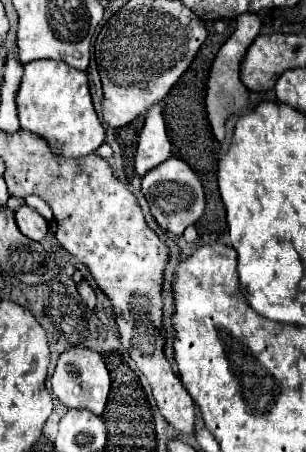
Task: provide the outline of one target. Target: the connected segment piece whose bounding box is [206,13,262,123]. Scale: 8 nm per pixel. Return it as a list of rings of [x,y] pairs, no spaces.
[[[244,13],[240,15],[236,25],[236,31],[230,35],[230,39],[222,45],[222,49],[218,51],[212,69],[210,69],[210,77],[208,77],[208,91],[206,91],[206,111],[208,111],[208,121],[210,123],[226,123],[230,115],[240,115],[240,111],[246,111],[248,105],[248,97],[250,91],[244,87],[240,89],[240,63],[248,51],[248,47],[252,45],[252,41],[258,37],[262,21],[256,13]]]

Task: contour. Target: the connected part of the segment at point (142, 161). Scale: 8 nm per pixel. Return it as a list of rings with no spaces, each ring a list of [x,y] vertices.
[[[154,105],[146,113],[144,129],[138,139],[138,151],[136,151],[136,173],[140,177],[146,175],[146,171],[154,169],[156,165],[164,163],[172,155],[172,145],[166,133],[166,123],[162,117],[160,105]]]

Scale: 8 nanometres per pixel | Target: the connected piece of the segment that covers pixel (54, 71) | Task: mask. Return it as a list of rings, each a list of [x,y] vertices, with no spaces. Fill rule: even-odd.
[[[36,59],[24,65],[24,75],[16,91],[20,127],[42,135],[52,151],[64,157],[84,157],[104,143],[104,127],[94,111],[88,91],[86,71],[74,69],[64,61]]]

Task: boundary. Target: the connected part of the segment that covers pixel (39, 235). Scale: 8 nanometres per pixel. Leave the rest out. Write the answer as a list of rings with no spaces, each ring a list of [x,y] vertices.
[[[22,205],[16,209],[16,223],[18,223],[18,229],[32,241],[42,241],[48,231],[48,221],[28,205]]]

